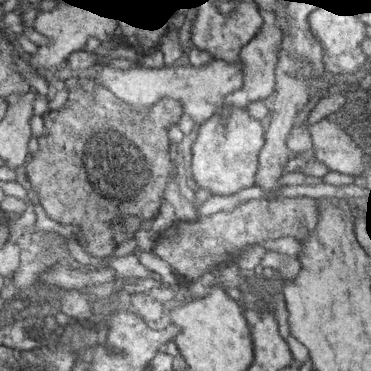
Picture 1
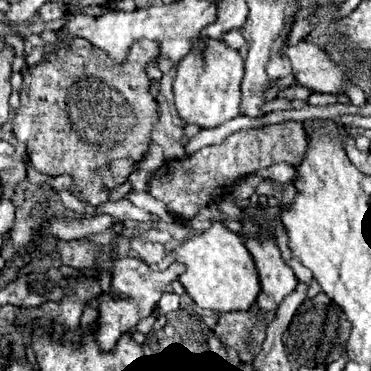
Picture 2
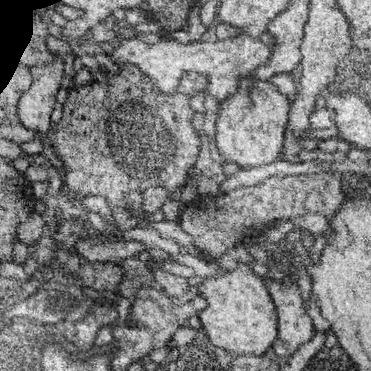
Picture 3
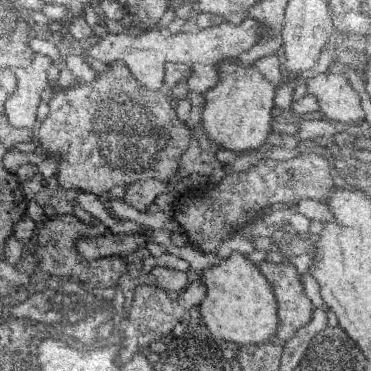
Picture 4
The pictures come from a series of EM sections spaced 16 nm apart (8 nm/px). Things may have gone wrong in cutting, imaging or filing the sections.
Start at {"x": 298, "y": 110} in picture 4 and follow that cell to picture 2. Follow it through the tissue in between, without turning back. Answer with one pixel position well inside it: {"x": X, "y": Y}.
{"x": 279, "y": 67}

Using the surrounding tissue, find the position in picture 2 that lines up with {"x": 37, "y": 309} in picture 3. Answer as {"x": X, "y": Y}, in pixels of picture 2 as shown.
{"x": 20, "y": 294}

